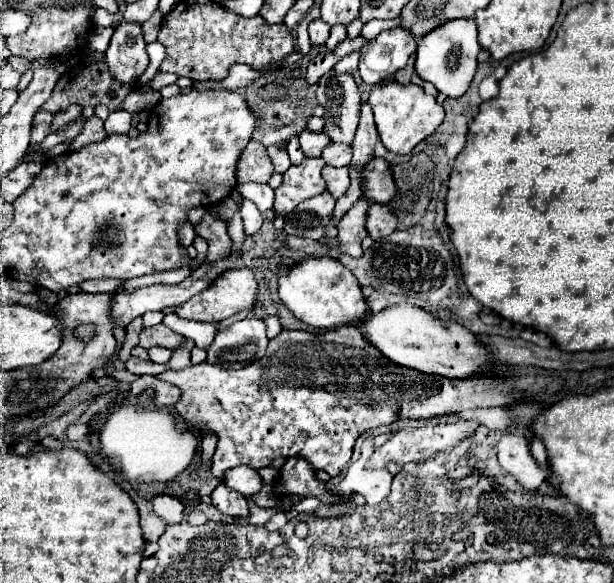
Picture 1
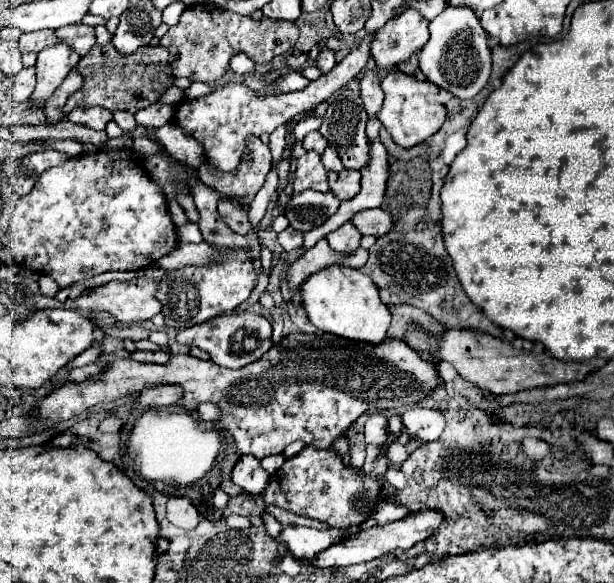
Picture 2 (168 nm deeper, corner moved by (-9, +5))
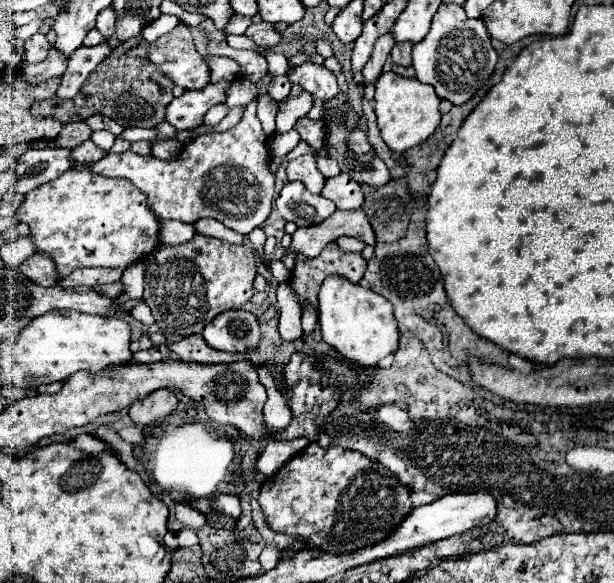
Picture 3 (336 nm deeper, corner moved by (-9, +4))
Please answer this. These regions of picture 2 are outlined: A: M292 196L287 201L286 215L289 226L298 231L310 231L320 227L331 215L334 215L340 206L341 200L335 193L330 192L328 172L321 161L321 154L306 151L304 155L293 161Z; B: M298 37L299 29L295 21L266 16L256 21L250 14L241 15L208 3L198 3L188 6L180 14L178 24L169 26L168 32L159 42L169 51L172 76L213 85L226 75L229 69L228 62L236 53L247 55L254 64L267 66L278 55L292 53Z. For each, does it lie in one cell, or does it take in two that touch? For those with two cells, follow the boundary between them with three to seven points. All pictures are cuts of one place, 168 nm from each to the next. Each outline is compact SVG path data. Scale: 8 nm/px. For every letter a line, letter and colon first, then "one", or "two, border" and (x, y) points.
A: two, border (328, 191), (306, 188), (293, 195)
B: one

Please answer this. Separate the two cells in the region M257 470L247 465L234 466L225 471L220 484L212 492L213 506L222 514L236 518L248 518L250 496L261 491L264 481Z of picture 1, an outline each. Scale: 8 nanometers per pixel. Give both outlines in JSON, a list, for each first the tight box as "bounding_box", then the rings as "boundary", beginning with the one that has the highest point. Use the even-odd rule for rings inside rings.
[{"bounding_box":[220,465,264,500],"boundary":[[[239,465],[226,470],[220,483],[249,500],[250,496],[259,493],[263,488],[264,481],[261,478],[257,470],[251,466]]]},{"bounding_box":[212,483,250,519],"boundary":[[[222,483],[213,490],[212,500],[213,506],[222,514],[229,514],[238,519],[250,516],[249,500]]]}]

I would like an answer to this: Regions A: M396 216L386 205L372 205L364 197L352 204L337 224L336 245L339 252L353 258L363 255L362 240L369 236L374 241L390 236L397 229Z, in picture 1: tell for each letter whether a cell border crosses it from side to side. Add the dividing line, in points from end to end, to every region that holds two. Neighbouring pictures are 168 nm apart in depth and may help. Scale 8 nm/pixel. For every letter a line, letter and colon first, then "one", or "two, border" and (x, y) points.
A: two, border (372, 205), (366, 210), (363, 223), (368, 235)

